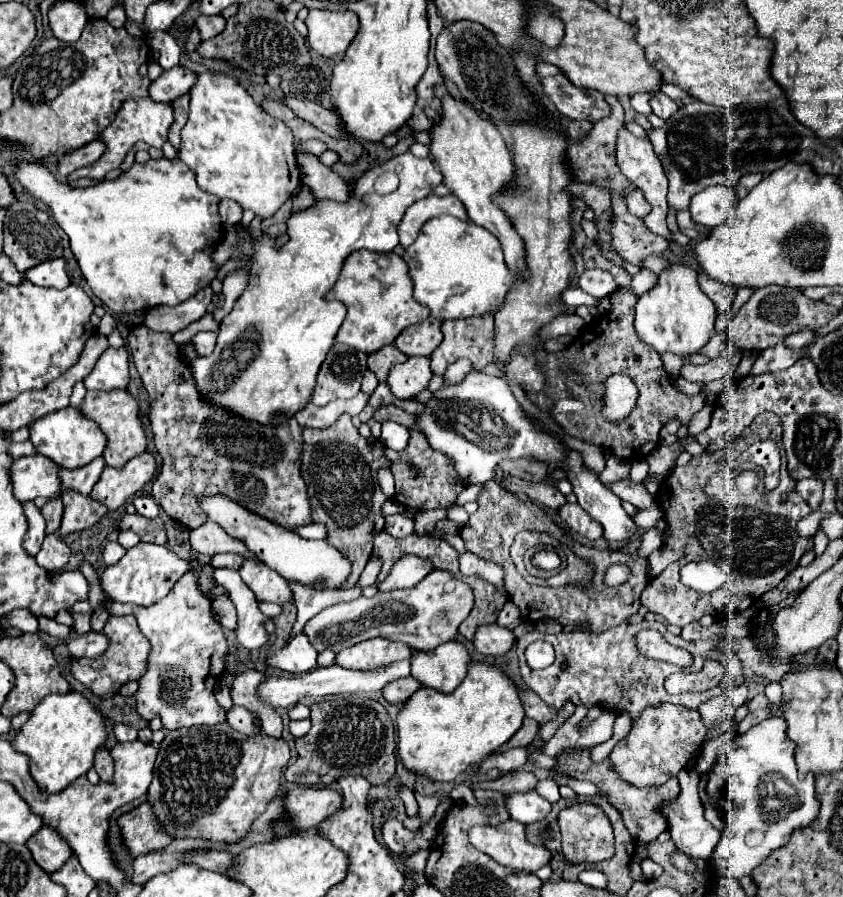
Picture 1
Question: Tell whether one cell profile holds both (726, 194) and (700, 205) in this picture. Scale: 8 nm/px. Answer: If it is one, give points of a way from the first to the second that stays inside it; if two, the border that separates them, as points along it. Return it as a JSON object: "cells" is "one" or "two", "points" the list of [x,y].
{"cells":"one","points":[[713,197]]}

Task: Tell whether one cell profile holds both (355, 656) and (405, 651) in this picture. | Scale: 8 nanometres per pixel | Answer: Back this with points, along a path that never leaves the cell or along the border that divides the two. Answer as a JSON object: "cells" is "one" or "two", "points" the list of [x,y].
{"cells":"one","points":[[377,660]]}

